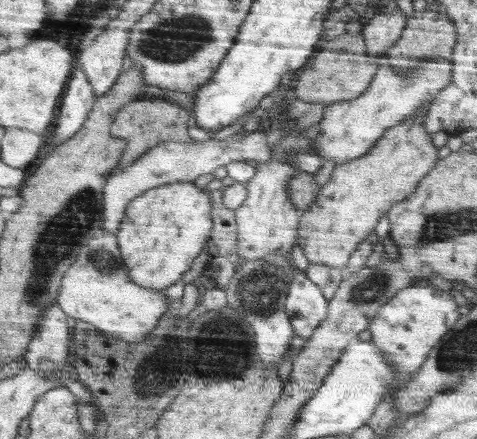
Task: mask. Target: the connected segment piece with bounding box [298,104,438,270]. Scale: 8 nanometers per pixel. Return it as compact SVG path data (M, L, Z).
M422 104L410 121L384 131L384 135L376 141L369 152L364 153L364 156L352 159L350 162L340 163L332 171L330 179L326 181L315 202L302 212L299 219L298 246L302 248L310 265L327 265L344 270L351 255L358 250L359 244L372 234L378 220L387 216L387 212L395 206L395 203L406 200L419 186L420 180L428 175L432 167L436 166L436 160L438 160L436 151L438 150L434 150L434 146L430 142L432 136L428 136L428 132L424 130L424 124L422 124L426 109L428 109L428 105Z

